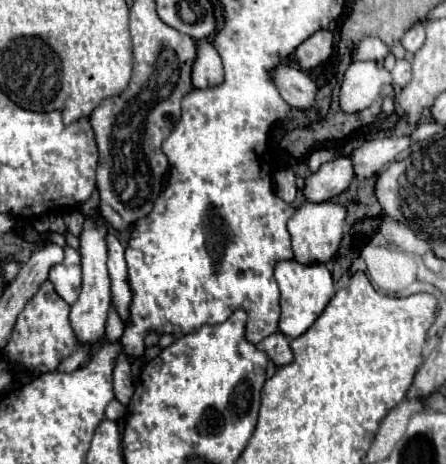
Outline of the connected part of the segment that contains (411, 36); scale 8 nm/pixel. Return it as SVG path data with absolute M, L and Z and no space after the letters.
M415 22L407 32L405 36L401 38L401 44L405 46L407 52L415 52L423 46L425 42L425 28L423 28L423 22Z

